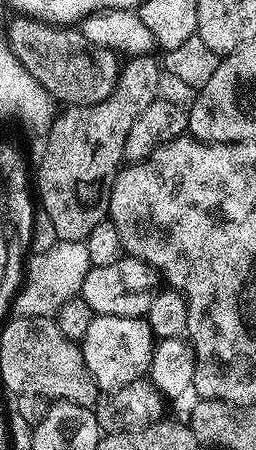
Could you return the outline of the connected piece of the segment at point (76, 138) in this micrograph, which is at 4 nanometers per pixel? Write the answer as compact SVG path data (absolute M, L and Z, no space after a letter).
M154 54L150 55L137 55L130 58L127 62L122 64L119 80L117 85L113 89L113 93L109 93L109 97L105 97L105 101L100 103L94 103L93 105L85 105L84 107L77 107L74 105L68 106L66 109L60 110L56 114L53 125L45 136L45 142L47 144L43 147L43 156L39 159L39 168L34 168L33 171L33 187L37 192L38 202L41 204L42 214L50 215L53 221L53 229L59 231L60 240L71 240L73 242L84 242L89 237L89 233L93 233L93 229L102 219L108 218L107 206L109 205L109 197L111 196L111 190L115 184L115 178L118 177L121 168L124 166L125 160L123 157L123 150L125 149L125 137L129 137L129 128L133 125L133 121L137 121L137 117L141 117L141 112L144 109L149 109L149 105L153 105L155 100L160 98L161 91L159 91L159 73L161 74L160 60Z

